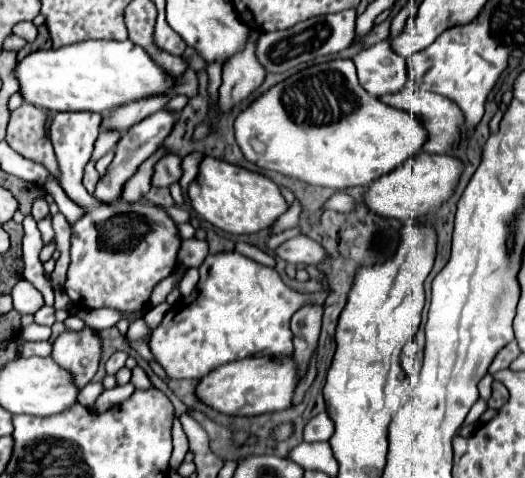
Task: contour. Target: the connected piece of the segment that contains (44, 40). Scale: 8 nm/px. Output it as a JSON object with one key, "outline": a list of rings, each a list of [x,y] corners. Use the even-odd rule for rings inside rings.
{"outline":[[[39,24],[37,40],[31,42],[31,44],[27,44],[27,46],[17,54],[17,58],[23,58],[23,56],[27,56],[27,54],[31,54],[31,52],[37,52],[37,50],[43,50],[43,48],[51,48],[51,38],[49,38],[47,28],[45,28],[43,24]]]}

